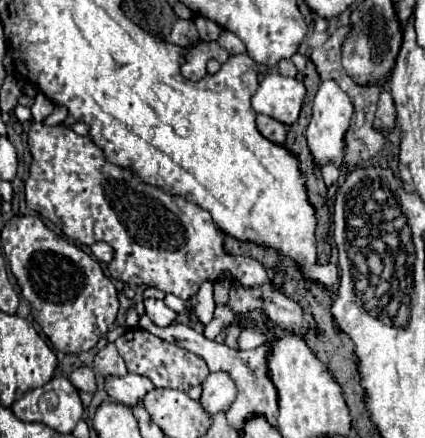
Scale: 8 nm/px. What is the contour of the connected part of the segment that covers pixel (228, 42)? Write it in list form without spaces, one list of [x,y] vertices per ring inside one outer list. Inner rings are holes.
[[[226,29],[222,31],[217,42],[221,47],[227,49],[231,55],[239,55],[239,53],[245,53],[247,51],[245,45],[243,45],[243,41]]]

